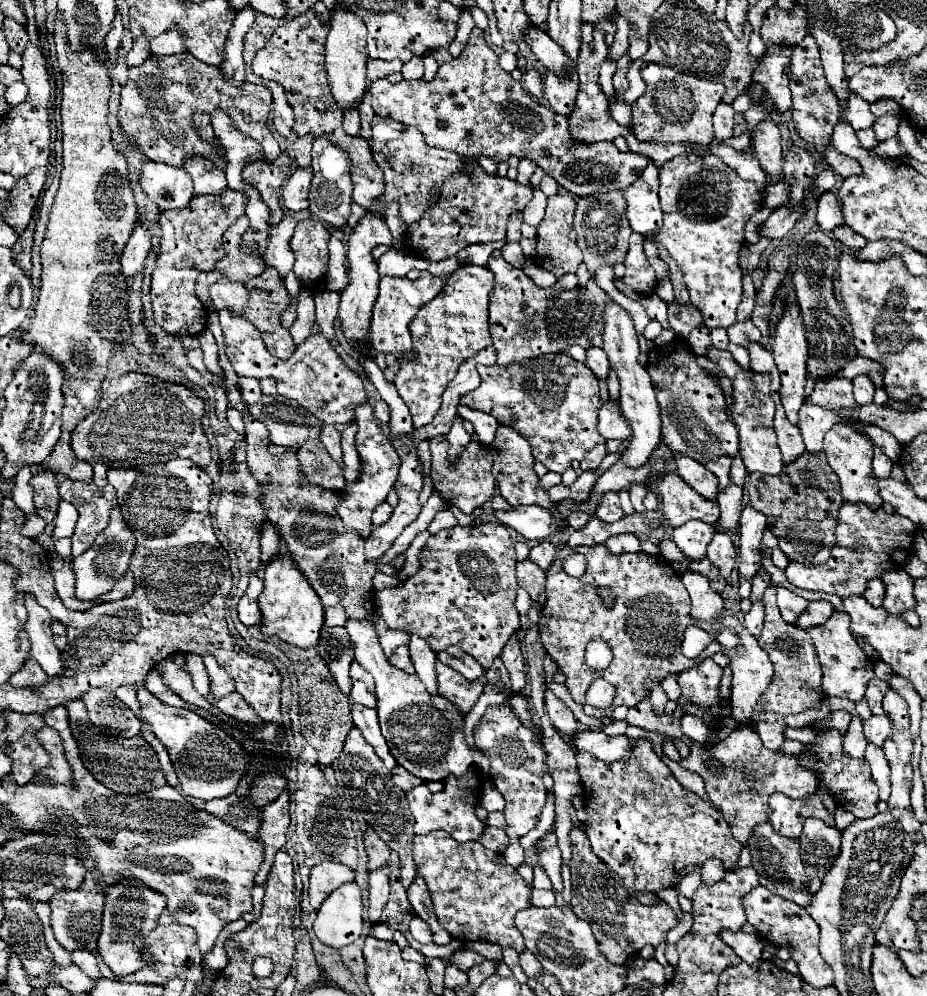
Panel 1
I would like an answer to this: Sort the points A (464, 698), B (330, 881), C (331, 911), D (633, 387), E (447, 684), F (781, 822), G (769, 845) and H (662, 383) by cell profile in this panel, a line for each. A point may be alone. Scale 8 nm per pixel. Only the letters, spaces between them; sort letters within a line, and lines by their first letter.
A E
B
C
D
F
G
H

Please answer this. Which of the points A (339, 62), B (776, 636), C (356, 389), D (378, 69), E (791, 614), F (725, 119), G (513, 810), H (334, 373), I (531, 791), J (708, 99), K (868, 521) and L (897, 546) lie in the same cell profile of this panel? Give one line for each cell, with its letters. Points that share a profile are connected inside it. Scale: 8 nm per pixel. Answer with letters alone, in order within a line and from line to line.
A
B
C H
D
E
F
G I
J
K L

